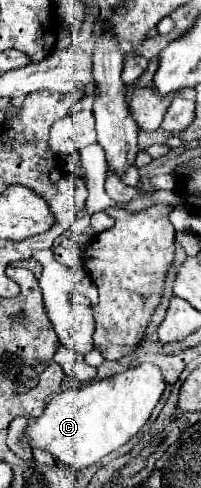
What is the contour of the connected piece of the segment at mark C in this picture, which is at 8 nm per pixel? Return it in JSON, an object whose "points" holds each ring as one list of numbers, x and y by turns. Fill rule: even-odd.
{"points":[[145,364,129,368,109,380,85,384,79,390,59,392,47,402,43,414,27,424,21,442,29,448,49,452,71,470,83,470,127,444,149,420,163,390,165,382,161,370,153,364]]}

